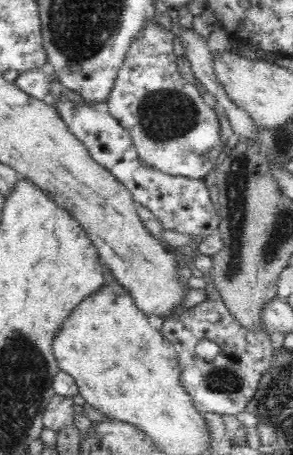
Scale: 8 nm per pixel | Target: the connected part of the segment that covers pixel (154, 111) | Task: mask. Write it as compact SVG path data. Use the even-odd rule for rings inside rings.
M154 20L148 22L138 35L126 53L105 109L131 136L142 165L155 168L167 175L204 179L216 166L218 156L222 152L220 120L214 107L204 100L200 89L194 83L188 82L178 71L178 57L174 54L174 40L177 36Z

